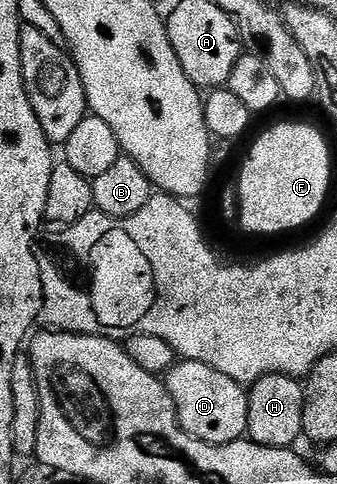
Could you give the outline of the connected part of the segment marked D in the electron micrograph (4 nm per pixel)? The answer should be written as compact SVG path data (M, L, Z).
M180 360L165 374L165 384L179 427L189 436L210 445L228 445L247 437L248 390L229 375L205 363Z

